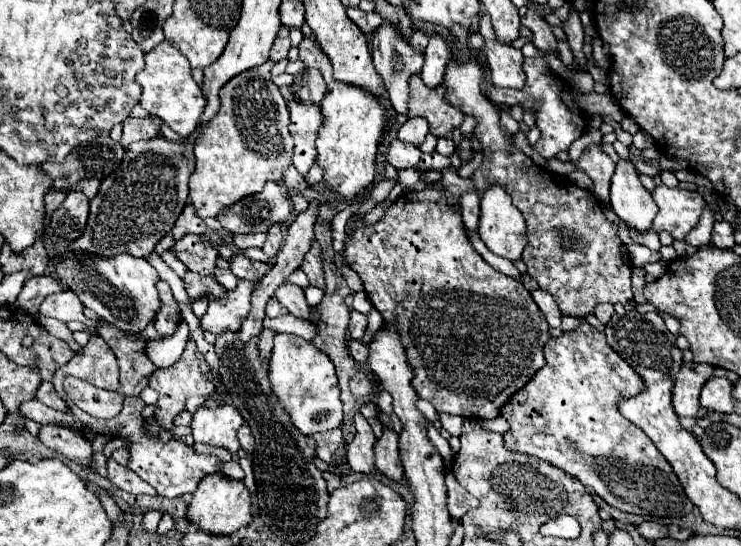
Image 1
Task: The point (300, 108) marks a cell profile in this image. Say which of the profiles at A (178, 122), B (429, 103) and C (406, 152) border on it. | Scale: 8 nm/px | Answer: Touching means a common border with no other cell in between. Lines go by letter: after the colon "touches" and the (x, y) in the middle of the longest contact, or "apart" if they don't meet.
A: apart
B: apart
C: apart

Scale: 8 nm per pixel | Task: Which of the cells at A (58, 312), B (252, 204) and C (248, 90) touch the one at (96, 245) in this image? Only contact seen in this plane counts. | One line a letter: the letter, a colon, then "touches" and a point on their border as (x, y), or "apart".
A: apart
B: apart
C: touches (193, 167)

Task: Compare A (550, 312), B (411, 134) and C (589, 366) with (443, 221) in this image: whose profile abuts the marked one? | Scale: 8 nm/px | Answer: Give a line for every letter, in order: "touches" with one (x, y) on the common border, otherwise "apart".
A: touches (539, 309)
B: apart
C: touches (530, 378)

